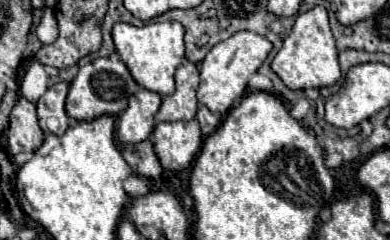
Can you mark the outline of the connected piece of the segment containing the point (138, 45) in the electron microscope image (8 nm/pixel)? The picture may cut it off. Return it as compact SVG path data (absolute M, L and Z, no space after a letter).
M148 22L140 28L132 24L114 24L112 40L120 60L128 66L138 86L160 96L174 92L174 72L184 60L184 28L180 22Z

